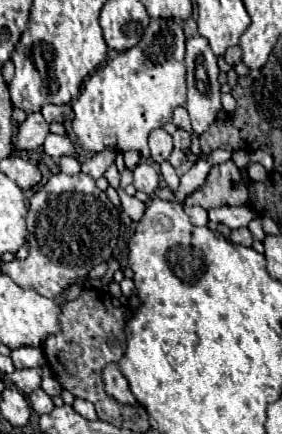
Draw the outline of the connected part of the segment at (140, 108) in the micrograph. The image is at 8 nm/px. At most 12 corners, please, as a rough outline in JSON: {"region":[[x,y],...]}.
{"region":[[181,19],[99,67],[73,101],[81,149],[137,151],[185,105]]}

